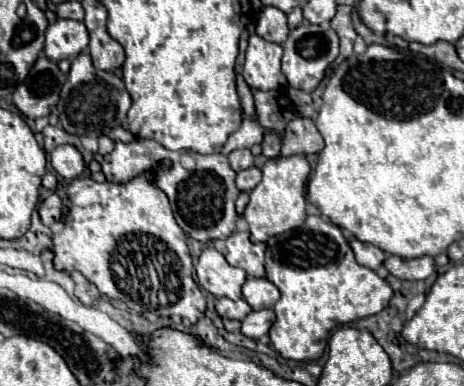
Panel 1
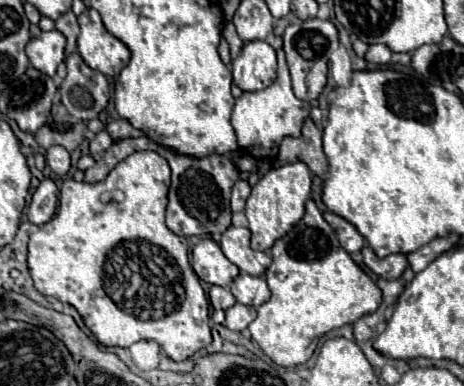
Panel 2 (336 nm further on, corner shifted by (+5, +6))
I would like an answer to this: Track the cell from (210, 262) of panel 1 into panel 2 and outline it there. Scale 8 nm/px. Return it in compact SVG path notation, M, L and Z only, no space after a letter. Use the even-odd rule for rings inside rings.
M202 238L192 250L192 268L200 280L216 286L228 286L238 274L238 266L232 264L212 238Z

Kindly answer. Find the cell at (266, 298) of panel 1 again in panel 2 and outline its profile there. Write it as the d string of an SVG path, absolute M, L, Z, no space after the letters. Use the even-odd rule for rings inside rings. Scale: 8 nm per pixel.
M238 274L232 280L230 290L240 304L248 304L248 306L254 306L254 308L258 308L260 304L264 304L270 298L270 288L268 288L266 280L260 278L260 276Z

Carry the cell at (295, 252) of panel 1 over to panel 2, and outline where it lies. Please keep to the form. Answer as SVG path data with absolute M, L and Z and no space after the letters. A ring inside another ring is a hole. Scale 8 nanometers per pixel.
M314 200L306 202L304 218L282 236L270 252L274 262L266 270L266 282L272 296L258 308L258 316L248 330L252 340L256 340L262 352L278 366L292 368L308 362L320 336L332 328L354 324L380 306L380 288L340 246Z

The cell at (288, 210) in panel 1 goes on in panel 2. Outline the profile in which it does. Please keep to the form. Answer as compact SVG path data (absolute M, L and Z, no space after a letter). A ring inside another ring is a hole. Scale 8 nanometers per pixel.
M304 162L272 168L268 174L264 174L258 180L258 184L252 188L252 194L244 210L250 222L254 250L260 252L270 250L278 238L282 238L294 224L298 224L298 220L304 216L304 204L310 198L310 186L312 186L312 176Z

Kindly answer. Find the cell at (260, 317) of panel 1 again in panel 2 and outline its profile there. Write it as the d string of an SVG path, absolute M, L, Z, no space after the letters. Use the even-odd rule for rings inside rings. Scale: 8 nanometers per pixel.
M234 304L232 308L226 310L226 328L240 332L240 330L244 330L254 318L256 318L256 308L254 308L254 306Z

